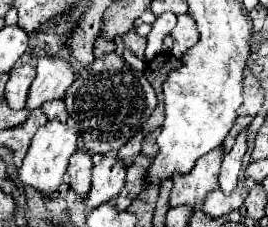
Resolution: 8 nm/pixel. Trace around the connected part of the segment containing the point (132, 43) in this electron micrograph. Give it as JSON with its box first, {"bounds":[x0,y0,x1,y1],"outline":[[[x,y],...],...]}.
{"bounds":[122,31,146,59],"outline":[[[130,31],[122,37],[122,41],[124,41],[124,47],[128,51],[132,51],[138,59],[144,59],[144,49],[146,49],[146,39],[144,37],[138,37],[134,31]]]}

